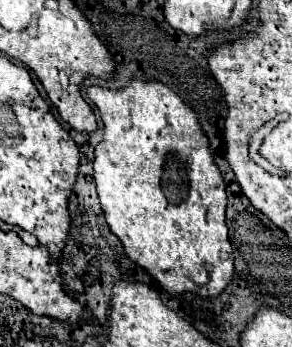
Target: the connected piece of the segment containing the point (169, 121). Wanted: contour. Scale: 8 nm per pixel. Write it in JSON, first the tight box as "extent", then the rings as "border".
{"extent":[88,78,234,296],"border":[[[130,78],[130,82],[120,90],[90,86],[88,98],[98,106],[100,118],[104,122],[104,136],[94,148],[94,160],[96,160],[94,162],[94,182],[96,182],[100,204],[104,208],[106,222],[108,222],[110,230],[120,238],[130,260],[134,260],[136,264],[146,268],[162,284],[162,288],[166,292],[170,292],[170,294],[196,292],[196,294],[202,294],[202,296],[218,296],[234,276],[234,256],[232,256],[232,244],[230,244],[228,226],[226,226],[226,184],[224,184],[224,178],[222,178],[222,174],[220,174],[220,170],[218,170],[218,166],[212,158],[210,140],[206,138],[206,134],[200,126],[198,110],[194,110],[188,102],[184,102],[164,82],[152,82],[152,80],[144,80],[144,78]]]}

